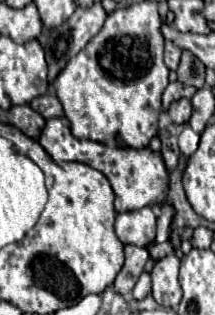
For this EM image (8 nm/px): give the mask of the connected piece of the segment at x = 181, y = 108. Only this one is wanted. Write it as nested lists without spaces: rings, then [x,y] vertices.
[[[181,98],[181,100],[171,104],[167,114],[169,114],[173,124],[187,124],[191,118],[191,102],[187,98]]]

